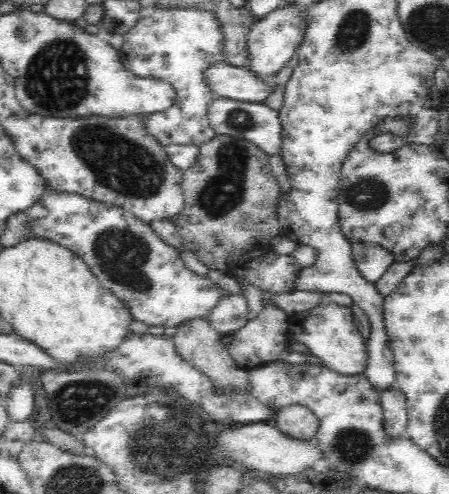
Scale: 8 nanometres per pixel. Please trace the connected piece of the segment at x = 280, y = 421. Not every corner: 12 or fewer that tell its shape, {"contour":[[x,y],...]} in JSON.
{"contour":[[292,404],[274,414],[292,440],[316,441],[318,419]]}

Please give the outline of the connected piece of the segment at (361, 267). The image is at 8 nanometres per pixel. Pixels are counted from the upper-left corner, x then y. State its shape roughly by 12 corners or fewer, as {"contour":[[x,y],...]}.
{"contour":[[350,242],[353,263],[375,283],[394,262],[384,248]]}

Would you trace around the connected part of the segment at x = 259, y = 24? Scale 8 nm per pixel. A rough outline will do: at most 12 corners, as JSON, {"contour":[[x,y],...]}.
{"contour":[[285,3],[247,32],[245,67],[271,85],[302,44]]}

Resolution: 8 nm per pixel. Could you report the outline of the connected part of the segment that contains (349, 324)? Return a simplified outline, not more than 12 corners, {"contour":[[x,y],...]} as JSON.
{"contour":[[322,302],[290,315],[295,337],[329,371],[364,375],[352,312]]}

